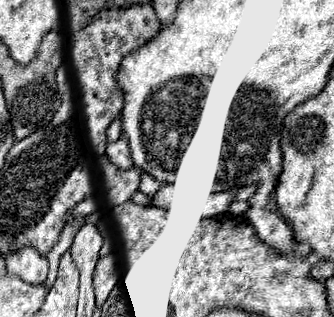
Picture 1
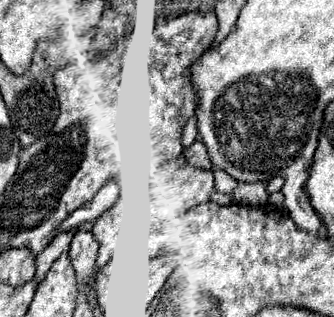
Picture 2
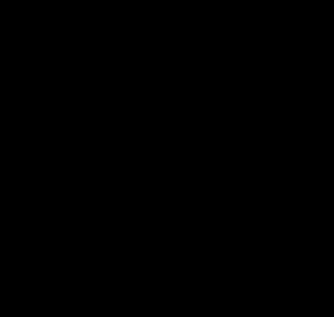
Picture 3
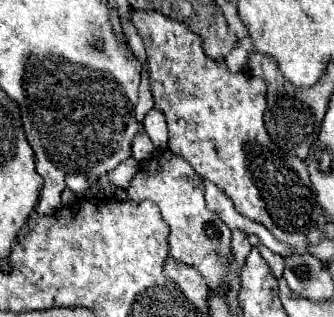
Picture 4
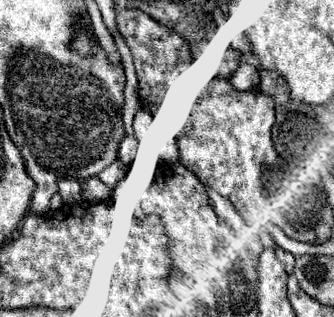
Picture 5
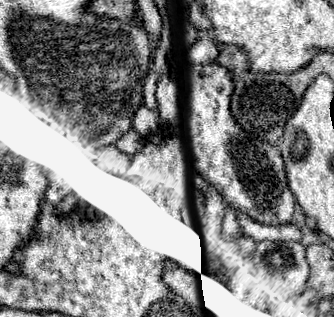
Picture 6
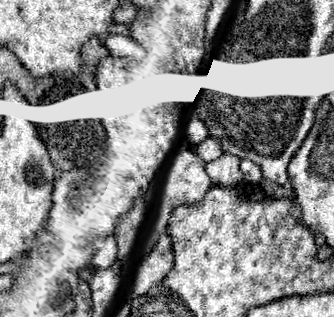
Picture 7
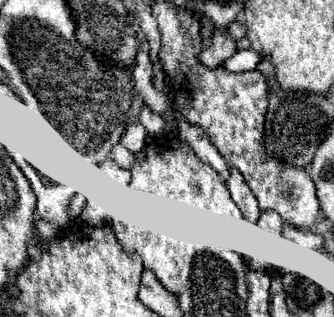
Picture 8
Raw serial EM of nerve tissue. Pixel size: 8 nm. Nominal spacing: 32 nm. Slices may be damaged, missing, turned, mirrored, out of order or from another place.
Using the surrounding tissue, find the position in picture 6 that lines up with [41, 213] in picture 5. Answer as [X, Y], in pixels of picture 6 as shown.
[54, 211]

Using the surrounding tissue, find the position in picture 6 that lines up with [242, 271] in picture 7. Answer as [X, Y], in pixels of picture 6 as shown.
[93, 289]

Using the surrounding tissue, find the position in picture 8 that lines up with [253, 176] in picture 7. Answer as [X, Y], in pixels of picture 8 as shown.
[71, 210]

